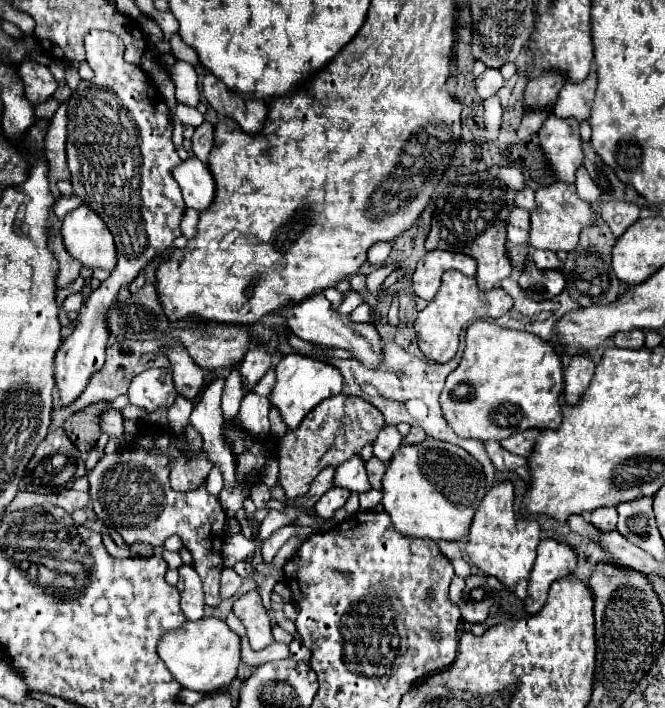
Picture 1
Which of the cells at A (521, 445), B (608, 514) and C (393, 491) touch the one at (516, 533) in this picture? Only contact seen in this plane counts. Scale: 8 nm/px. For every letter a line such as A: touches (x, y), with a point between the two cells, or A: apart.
A: apart
B: apart
C: touches (476, 511)

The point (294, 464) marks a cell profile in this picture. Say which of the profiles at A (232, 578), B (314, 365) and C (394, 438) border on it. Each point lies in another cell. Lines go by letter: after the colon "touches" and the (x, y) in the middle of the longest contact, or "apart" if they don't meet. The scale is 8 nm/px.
A: apart
B: touches (314, 407)
C: touches (378, 433)

